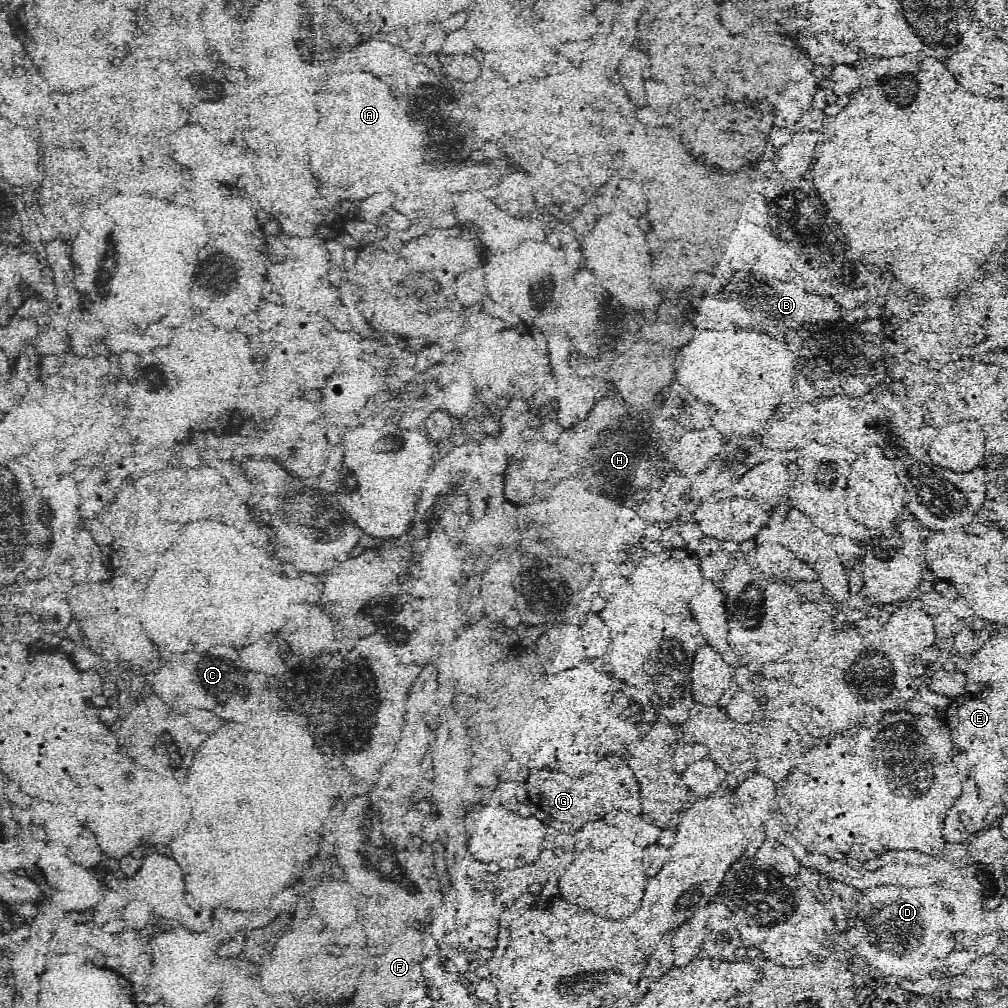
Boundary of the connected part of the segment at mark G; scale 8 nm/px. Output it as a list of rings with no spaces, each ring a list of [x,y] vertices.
[[[617,756],[599,760],[593,772],[581,778],[571,778],[563,772],[549,772],[549,770],[531,772],[527,782],[527,794],[541,822],[545,822],[555,830],[569,830],[571,834],[575,834],[587,822],[603,818],[609,810],[625,810],[627,814],[633,816],[641,814],[639,784],[633,778],[629,766]]]

